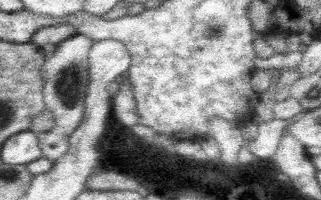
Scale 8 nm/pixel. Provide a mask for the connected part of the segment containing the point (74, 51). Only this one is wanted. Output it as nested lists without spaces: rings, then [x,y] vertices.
[[[75,34],[56,46],[55,52],[46,58],[41,68],[44,78],[45,108],[53,113],[55,124],[61,126],[66,134],[71,134],[83,120],[87,86],[89,84],[88,54],[93,40],[83,34]]]

